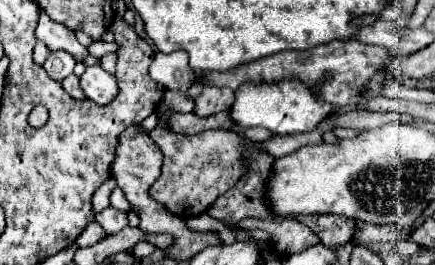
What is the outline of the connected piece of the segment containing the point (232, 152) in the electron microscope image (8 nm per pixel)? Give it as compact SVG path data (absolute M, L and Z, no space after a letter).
M354 110L342 115L332 115L319 127L311 132L273 135L271 139L263 143L247 142L240 145L240 137L236 137L234 131L202 131L198 135L180 135L172 133L164 127L158 127L150 133L150 139L160 147L164 159L162 159L162 175L156 179L156 183L150 187L150 195L162 203L168 211L174 215L180 215L182 219L196 217L200 213L206 213L206 209L212 207L212 203L226 193L244 173L244 163L240 163L238 153L248 150L263 150L272 154L274 159L290 154L296 149L309 144L322 142L322 136L327 130L336 127L352 129L370 129L382 126L391 121L398 120L400 114L397 112L371 112L367 110Z

